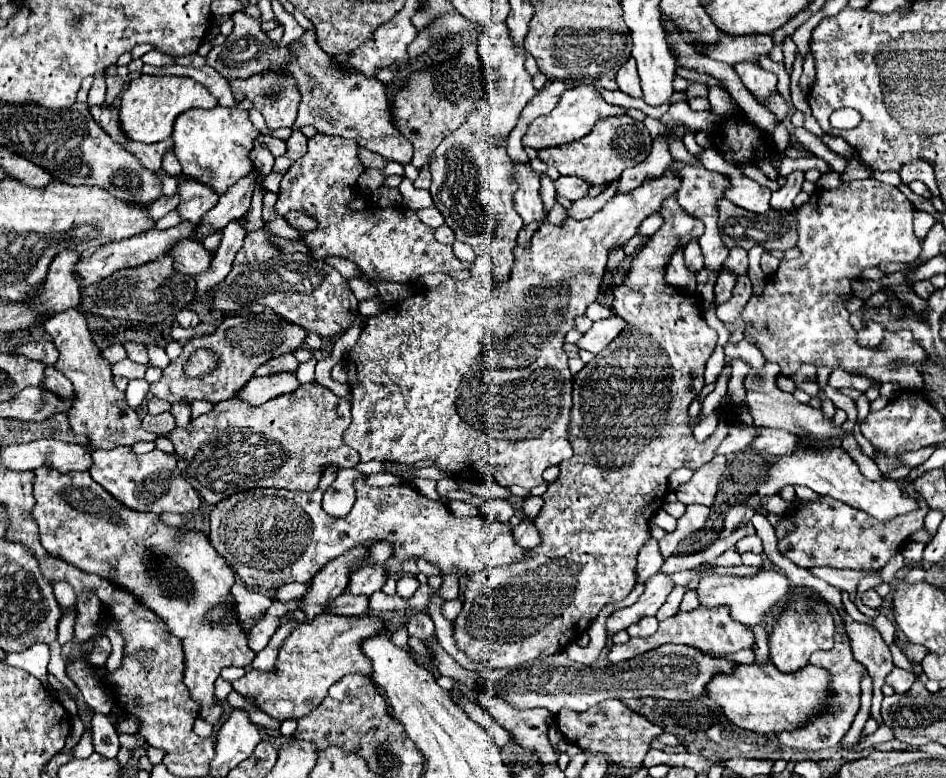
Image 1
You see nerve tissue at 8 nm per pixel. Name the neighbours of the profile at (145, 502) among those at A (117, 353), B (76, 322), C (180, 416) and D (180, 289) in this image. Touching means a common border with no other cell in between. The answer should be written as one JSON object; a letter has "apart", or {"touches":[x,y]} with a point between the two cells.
{"A":"apart","B":{"touches":[111,449]},"C":"apart","D":"apart"}

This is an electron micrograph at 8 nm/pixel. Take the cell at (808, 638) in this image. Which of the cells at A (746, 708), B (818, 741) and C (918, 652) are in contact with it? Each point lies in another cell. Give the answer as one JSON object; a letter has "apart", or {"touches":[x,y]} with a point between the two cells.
{"A":{"touches":[786,672]},"B":{"touches":[824,650]},"C":"apart"}

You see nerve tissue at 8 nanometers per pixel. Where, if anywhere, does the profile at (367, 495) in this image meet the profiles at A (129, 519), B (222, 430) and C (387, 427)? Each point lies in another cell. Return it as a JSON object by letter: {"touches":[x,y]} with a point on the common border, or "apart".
{"A":{"touches":[221,556]},"B":{"touches":[278,487]},"C":"apart"}

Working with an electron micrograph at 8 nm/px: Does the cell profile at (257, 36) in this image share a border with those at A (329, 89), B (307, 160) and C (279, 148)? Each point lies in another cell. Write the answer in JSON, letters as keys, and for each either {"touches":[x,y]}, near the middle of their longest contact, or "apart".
{"A":{"touches":[289,56]},"B":"apart","C":"apart"}

